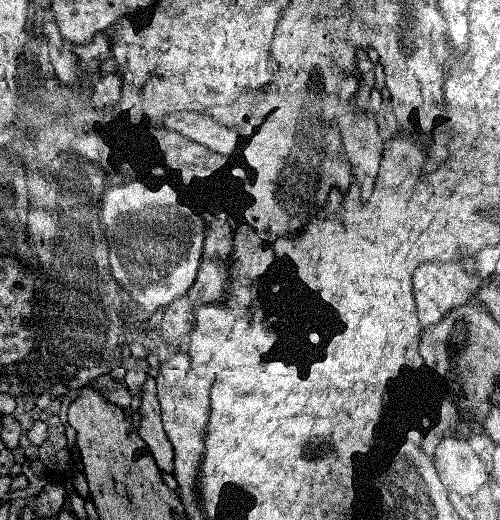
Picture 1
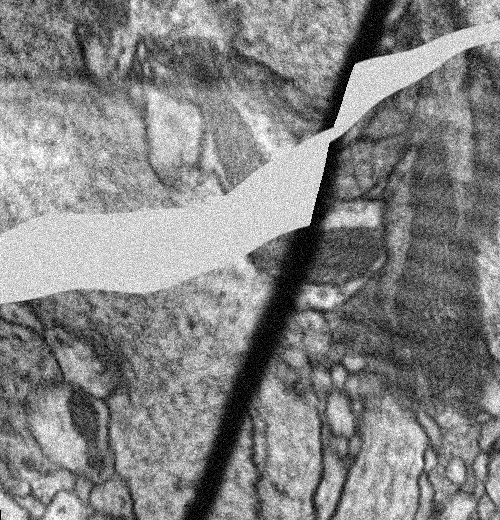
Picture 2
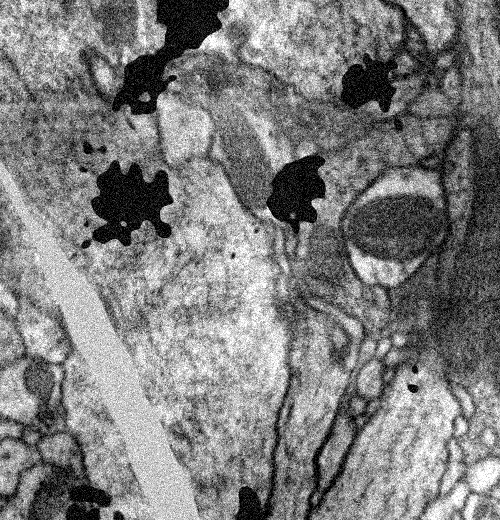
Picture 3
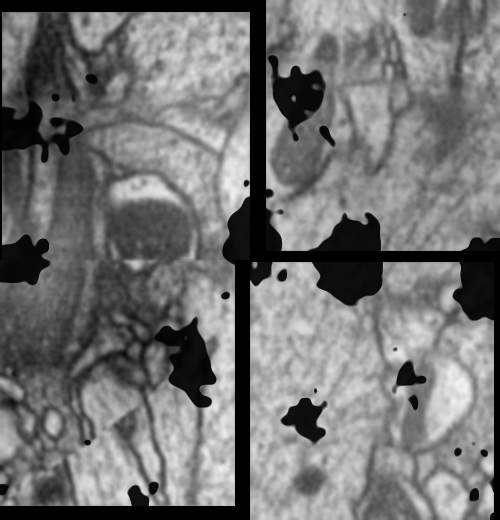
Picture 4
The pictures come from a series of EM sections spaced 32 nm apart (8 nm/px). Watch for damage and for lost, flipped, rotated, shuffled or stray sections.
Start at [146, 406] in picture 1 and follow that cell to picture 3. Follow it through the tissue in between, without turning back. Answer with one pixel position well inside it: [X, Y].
[331, 459]

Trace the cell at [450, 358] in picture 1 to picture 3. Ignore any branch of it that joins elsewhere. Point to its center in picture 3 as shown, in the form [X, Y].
[27, 395]

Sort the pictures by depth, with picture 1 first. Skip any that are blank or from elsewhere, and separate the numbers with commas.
1, 4, 2, 3

